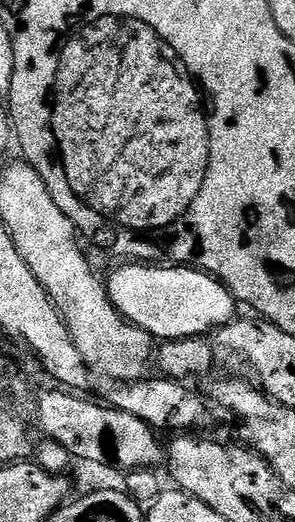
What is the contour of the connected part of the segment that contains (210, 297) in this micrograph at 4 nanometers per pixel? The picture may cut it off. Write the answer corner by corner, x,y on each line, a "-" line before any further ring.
124,264
121,270
106,278
108,299
116,306
116,311
124,319
145,330
156,340
175,340
178,338
199,338
211,335
222,326
228,325
237,317
238,303
227,286
219,278
205,274
199,268
188,264

